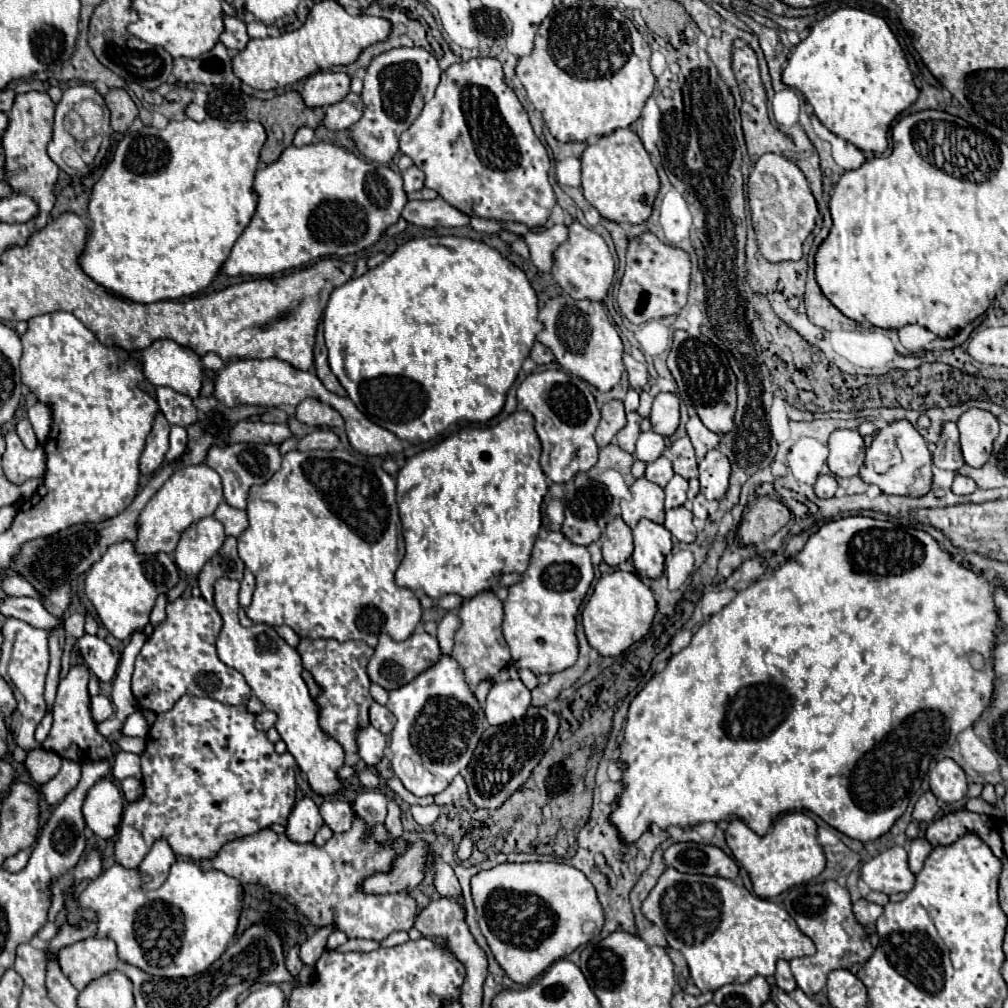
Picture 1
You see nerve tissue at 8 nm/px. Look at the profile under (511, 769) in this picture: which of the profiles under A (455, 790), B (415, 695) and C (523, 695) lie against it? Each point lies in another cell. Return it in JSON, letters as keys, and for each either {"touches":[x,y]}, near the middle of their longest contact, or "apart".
{"A":{"touches":[465,782]},"B":{"touches":[475,748]},"C":{"touches":[510,722]}}

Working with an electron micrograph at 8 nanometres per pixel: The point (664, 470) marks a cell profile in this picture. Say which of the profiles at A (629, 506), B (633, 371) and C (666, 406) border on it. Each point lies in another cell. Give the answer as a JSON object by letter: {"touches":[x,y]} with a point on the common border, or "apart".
{"A":{"touches":[653,482]},"B":"apart","C":"apart"}

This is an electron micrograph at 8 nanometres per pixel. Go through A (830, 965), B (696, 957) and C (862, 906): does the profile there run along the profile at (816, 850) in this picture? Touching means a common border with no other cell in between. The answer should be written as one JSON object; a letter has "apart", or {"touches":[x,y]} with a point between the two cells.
{"A":{"touches":[800,884]},"B":{"touches":[762,897]},"C":"apart"}

